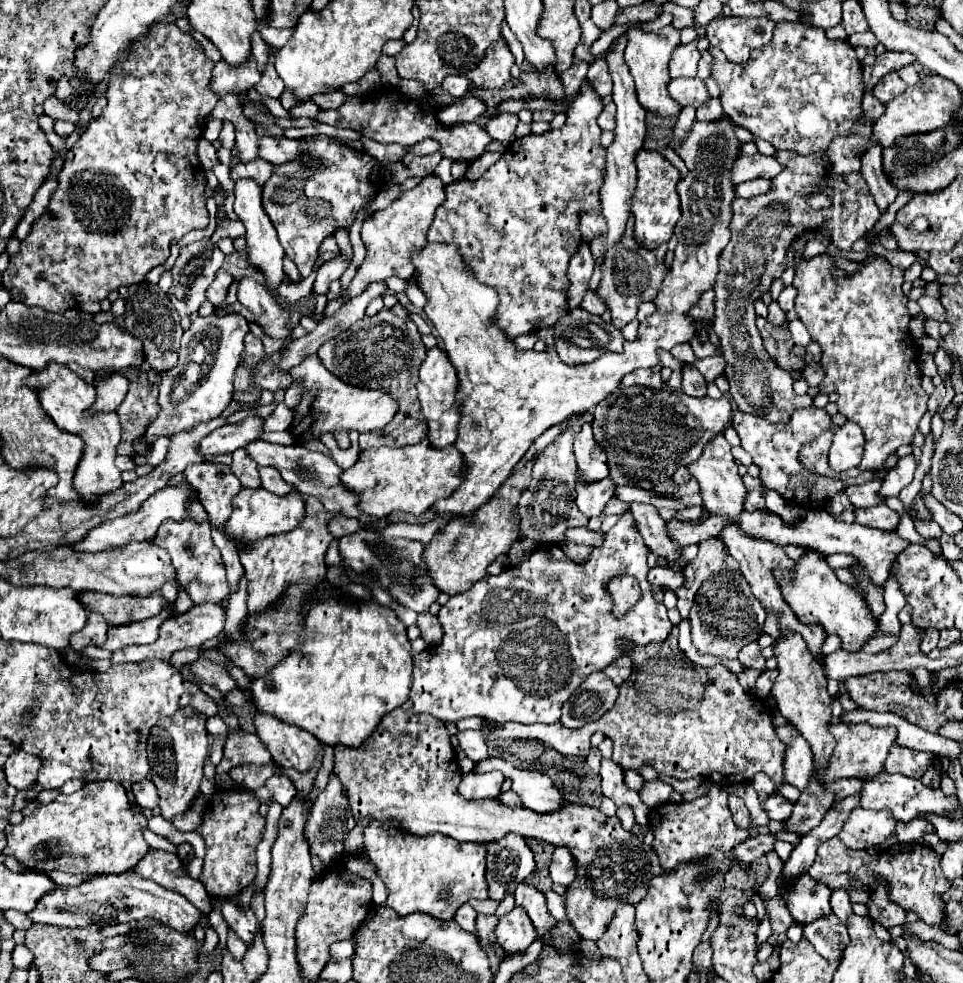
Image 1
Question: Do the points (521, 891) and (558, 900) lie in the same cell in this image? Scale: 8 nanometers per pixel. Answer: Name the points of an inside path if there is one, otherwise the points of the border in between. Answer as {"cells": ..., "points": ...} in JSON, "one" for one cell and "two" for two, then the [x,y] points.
{"cells":"two","points":[[544,893],[547,898],[547,905],[549,906],[548,909],[550,910],[550,913],[554,916],[554,918],[556,918],[557,922]]}

